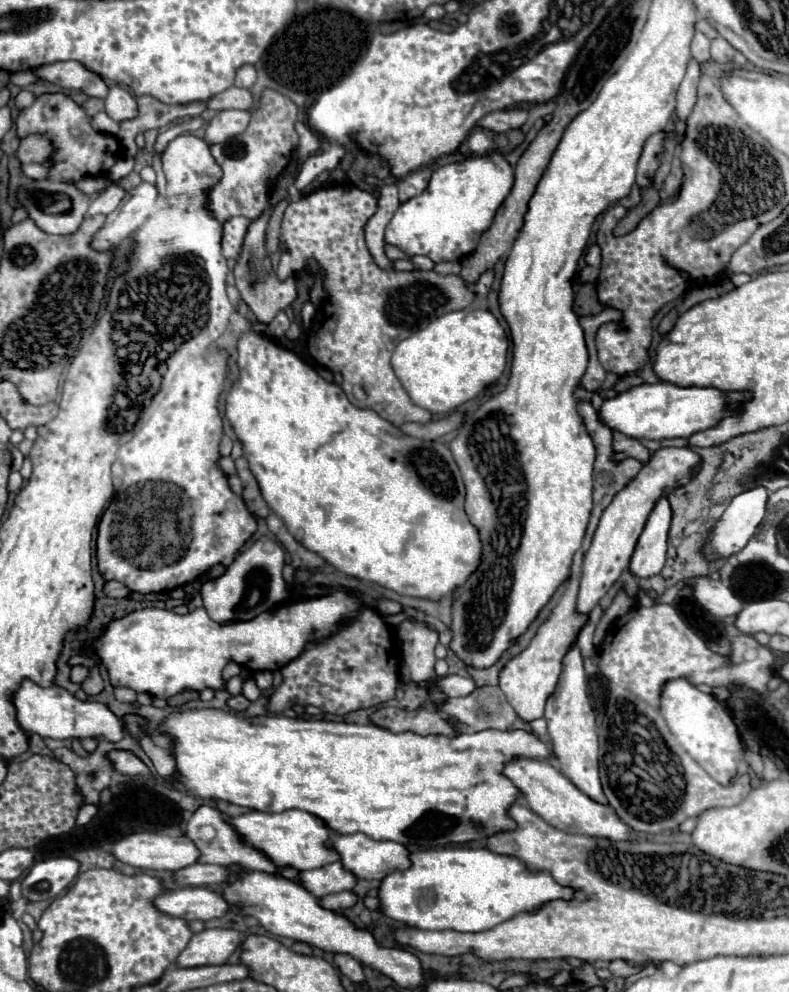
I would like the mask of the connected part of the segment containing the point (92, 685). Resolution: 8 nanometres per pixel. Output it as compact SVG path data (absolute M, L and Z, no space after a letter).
M94 667L94 669L90 669L90 675L82 681L82 691L84 693L88 693L88 695L98 695L100 691L102 691L102 687L104 687L104 683L102 683L102 677L100 677L100 671L98 671L98 667Z

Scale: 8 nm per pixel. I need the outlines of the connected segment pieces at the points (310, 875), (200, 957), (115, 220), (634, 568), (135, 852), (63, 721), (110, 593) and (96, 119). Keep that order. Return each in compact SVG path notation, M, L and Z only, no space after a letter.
M340 861L328 863L328 865L318 867L318 869L300 871L298 881L308 893L312 893L318 899L324 895L330 895L330 893L350 891L356 885L356 877L352 877L352 873L348 873L340 865Z
M204 929L192 935L186 949L178 955L176 967L190 969L200 965L224 965L240 943L242 937L234 929Z
M140 183L138 187L130 189L120 205L110 215L106 215L104 225L94 233L90 247L100 253L116 249L132 231L136 231L146 221L156 205L156 197L158 191L150 183Z
M662 497L652 509L648 523L636 543L636 549L630 557L630 573L638 579L658 575L666 561L666 541L670 529L672 511L668 499Z
M130 833L120 837L118 841L110 843L110 853L114 855L114 859L118 859L120 863L132 865L132 867L140 867L140 869L156 869L156 871L176 871L182 869L184 865L192 865L196 863L196 845L192 845L192 841L188 841L188 837L168 837L162 833Z
M24 679L16 693L12 695L12 703L16 707L16 721L24 731L38 733L40 737L52 737L52 739L84 739L84 737L104 737L108 741L120 741L122 739L122 725L118 717L102 703L92 701L78 701L72 693L68 693L64 687L40 687L32 683L30 679Z
M106 581L104 583L104 587L102 587L102 591L106 593L106 597L112 597L112 599L120 599L120 597L126 597L130 591L124 587L124 585L120 585L118 581Z
M100 111L100 113L96 113L96 115L92 117L92 127L94 127L98 133L106 133L106 135L112 135L112 137L118 135L118 123L112 121L104 111Z

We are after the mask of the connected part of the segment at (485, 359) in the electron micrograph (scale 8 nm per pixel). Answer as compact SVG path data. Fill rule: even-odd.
M462 309L400 341L392 353L392 369L416 405L430 413L450 413L504 373L506 351L508 337L490 311Z

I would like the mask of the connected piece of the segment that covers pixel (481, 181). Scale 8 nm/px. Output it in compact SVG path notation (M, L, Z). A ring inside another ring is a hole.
M500 153L442 165L434 169L424 193L398 207L386 227L386 243L396 245L406 255L426 255L434 263L456 261L476 249L480 235L492 225L512 183L514 171Z

